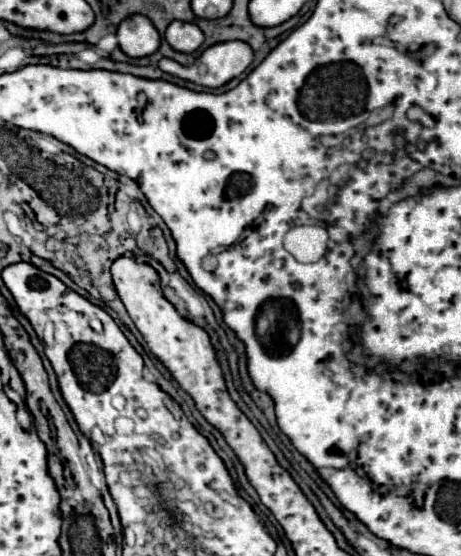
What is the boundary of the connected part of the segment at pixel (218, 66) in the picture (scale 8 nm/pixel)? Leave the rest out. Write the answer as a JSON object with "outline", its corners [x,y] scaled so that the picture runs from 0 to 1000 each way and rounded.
{"outline":[[[488,74],[449,85],[414,121],[397,121],[375,106],[354,103],[345,110],[349,128],[445,153],[445,156],[479,156],[497,142],[523,135],[549,110],[549,88],[531,74]]]}

